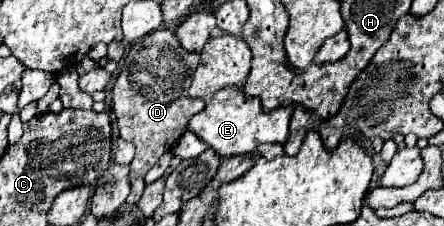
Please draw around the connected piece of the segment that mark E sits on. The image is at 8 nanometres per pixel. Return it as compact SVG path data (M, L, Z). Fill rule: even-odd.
M226 87L218 91L204 107L204 111L196 113L188 127L204 141L208 143L218 157L234 157L252 153L260 143L286 143L288 139L288 123L290 115L294 111L294 105L282 105L270 113L264 113L260 107L260 99L246 99L244 91L240 87Z

